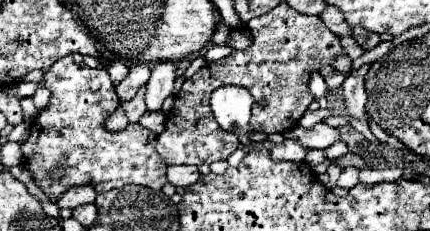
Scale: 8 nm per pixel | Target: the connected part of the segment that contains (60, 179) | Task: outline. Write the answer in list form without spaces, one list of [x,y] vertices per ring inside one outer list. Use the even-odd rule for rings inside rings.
[[[65,56],[65,58],[57,60],[47,70],[47,74],[43,76],[41,82],[51,90],[51,102],[33,120],[31,134],[29,134],[27,142],[21,144],[21,152],[23,152],[23,158],[25,158],[29,172],[33,174],[35,184],[43,190],[43,194],[49,198],[49,202],[55,204],[57,198],[61,198],[61,194],[65,190],[69,190],[71,186],[89,184],[89,182],[95,184],[97,192],[123,188],[125,184],[139,184],[139,186],[147,186],[153,190],[161,190],[165,186],[167,164],[163,162],[163,158],[155,150],[157,134],[153,134],[151,130],[147,130],[139,124],[131,124],[121,132],[109,132],[105,128],[105,120],[119,106],[119,98],[115,94],[113,82],[111,82],[105,68],[79,66],[73,60],[73,56]]]

